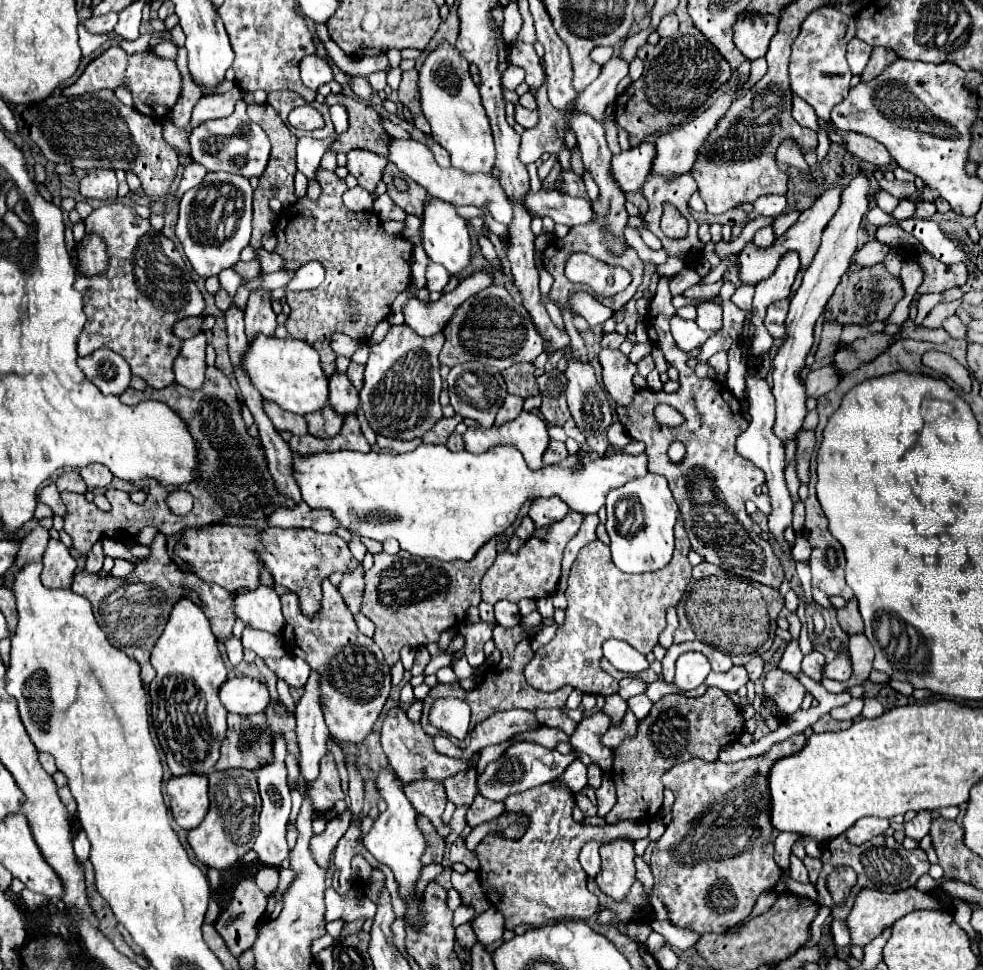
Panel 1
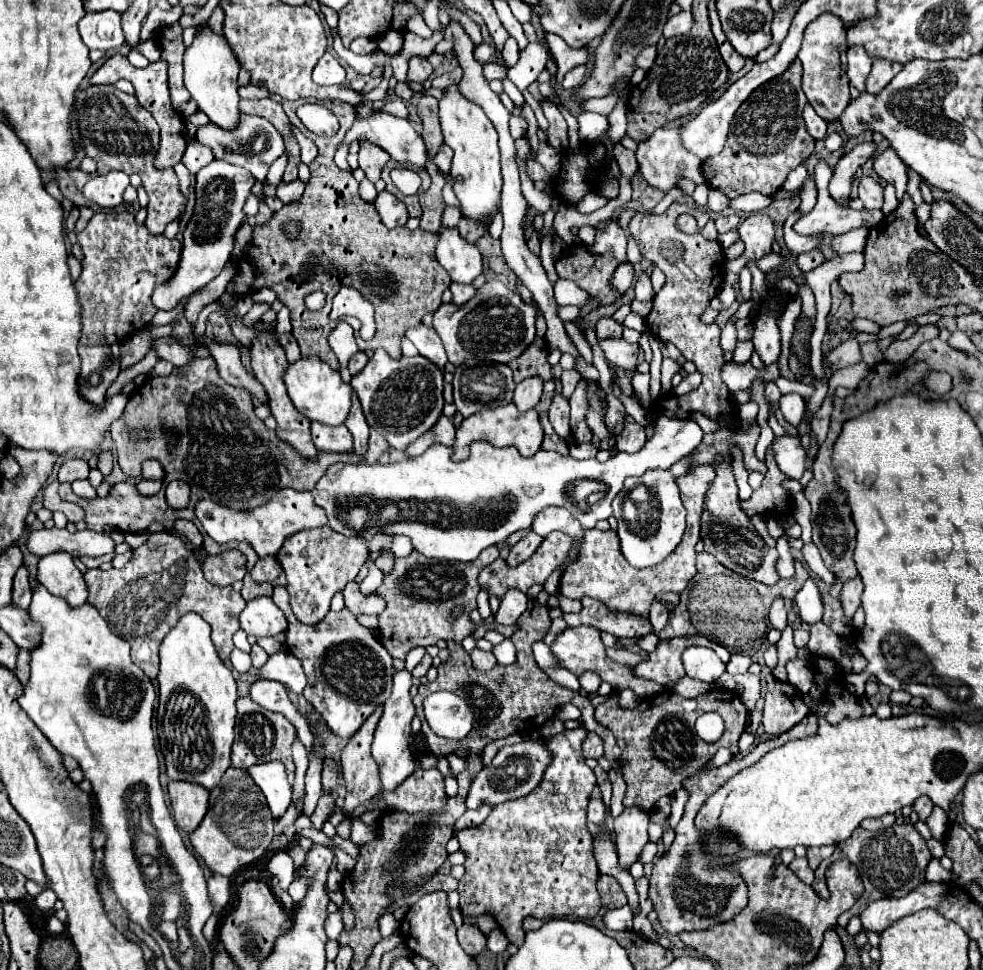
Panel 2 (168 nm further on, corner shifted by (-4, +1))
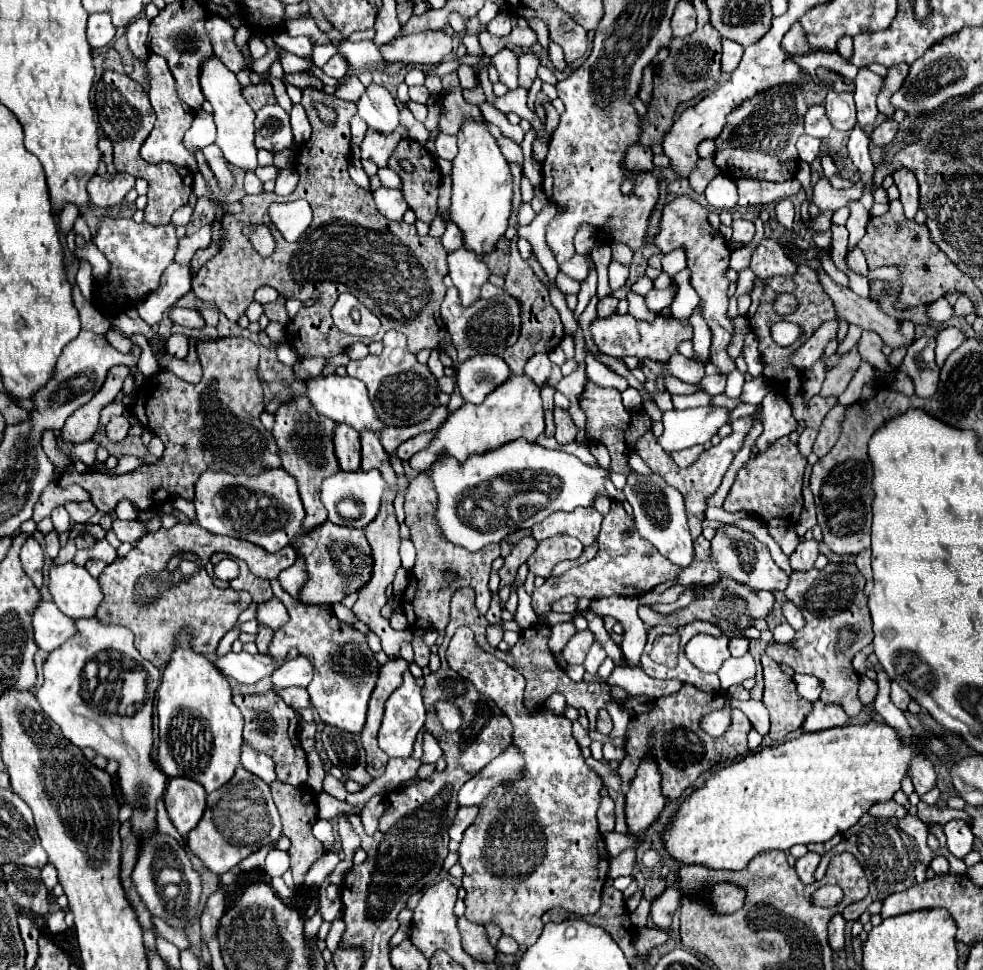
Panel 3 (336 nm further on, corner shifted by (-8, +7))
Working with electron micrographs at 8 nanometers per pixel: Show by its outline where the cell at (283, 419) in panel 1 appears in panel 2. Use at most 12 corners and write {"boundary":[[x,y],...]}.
{"boundary":[[206,338],[218,374],[232,386],[248,390],[268,404],[268,394],[246,372],[232,344]]}

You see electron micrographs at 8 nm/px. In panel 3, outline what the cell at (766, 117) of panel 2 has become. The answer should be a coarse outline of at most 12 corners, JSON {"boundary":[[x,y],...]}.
{"boundary":[[814,78],[728,116],[714,164],[728,178],[794,178]]}

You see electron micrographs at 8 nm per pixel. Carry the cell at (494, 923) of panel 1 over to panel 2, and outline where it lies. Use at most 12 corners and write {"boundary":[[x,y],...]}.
{"boundary":[[494,928],[486,948],[494,954],[504,952],[508,938],[500,928]]}

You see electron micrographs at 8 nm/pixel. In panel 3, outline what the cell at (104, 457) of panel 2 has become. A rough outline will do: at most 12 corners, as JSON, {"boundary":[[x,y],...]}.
{"boundary":[[112,416],[106,426],[110,442],[122,442],[130,424],[124,416]]}

